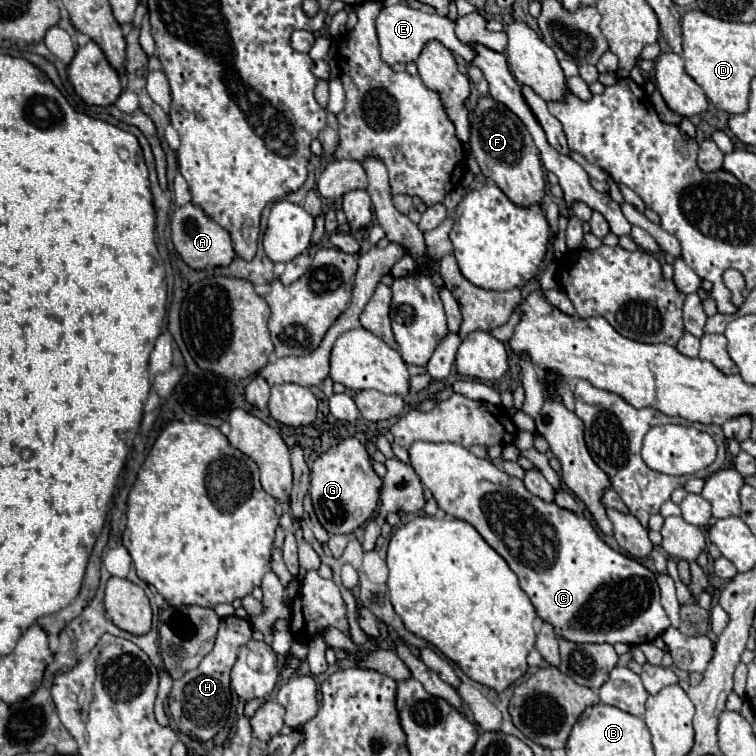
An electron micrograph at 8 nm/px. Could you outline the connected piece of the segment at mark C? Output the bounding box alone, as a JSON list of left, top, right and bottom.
[408,441,670,643]

